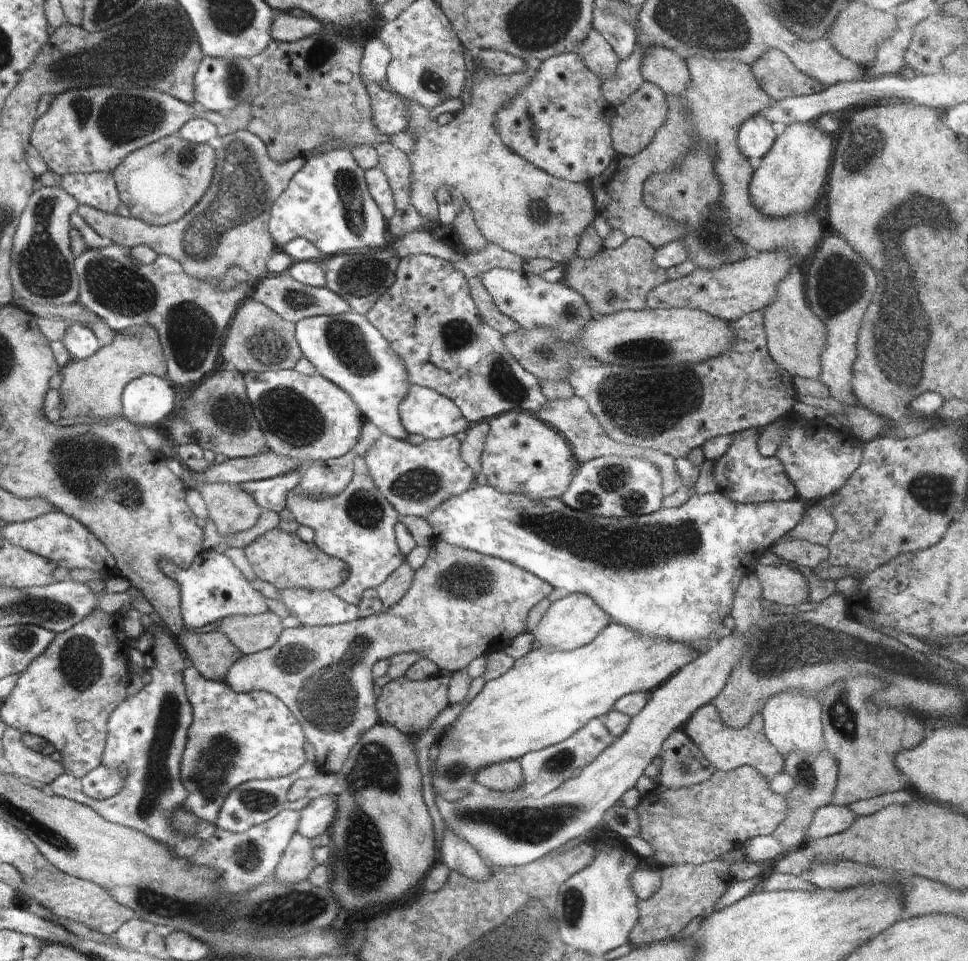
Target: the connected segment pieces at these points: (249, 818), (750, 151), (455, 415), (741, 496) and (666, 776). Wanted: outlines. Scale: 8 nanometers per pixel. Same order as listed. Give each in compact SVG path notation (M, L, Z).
M306 761L300 770L296 770L294 774L278 777L276 779L254 779L248 780L240 786L236 786L234 790L226 796L218 818L216 818L215 826L217 829L222 829L233 833L246 832L253 826L262 824L276 816L282 809L286 808L288 790L296 778L308 778L313 780L314 776L319 771L318 767L312 762Z
M761 111L756 116L748 118L738 131L738 148L744 152L744 156L753 164L758 161L772 148L778 133L779 127L776 127L768 118L764 118Z
M411 383L408 394L404 396L404 400L398 406L398 414L400 422L404 426L404 430L408 434L419 434L425 439L441 439L449 436L455 436L458 432L466 431L469 424L462 416L460 409L452 400L438 394L431 388L426 388L420 385Z
M748 428L740 433L734 434L732 444L728 446L726 454L722 458L715 460L712 470L714 479L720 491L727 493L736 502L776 502L792 500L798 498L794 484L788 480L788 475L782 466L782 462L776 456L762 456L758 450L757 442L759 428Z
M680 728L674 730L662 744L662 766L660 766L660 785L667 790L679 790L700 784L711 778L717 771L698 746Z

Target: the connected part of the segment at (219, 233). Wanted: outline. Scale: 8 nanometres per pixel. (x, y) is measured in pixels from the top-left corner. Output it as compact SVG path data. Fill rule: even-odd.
M244 128L221 136L221 140L221 146L215 150L215 171L210 188L198 201L198 204L176 222L171 222L166 226L156 226L134 217L126 218L117 213L102 212L100 209L83 204L79 204L76 211L84 219L84 222L100 236L110 238L113 243L126 248L140 245L149 246L158 255L166 255L178 260L182 264L182 268L186 270L186 274L190 274L198 280L206 280L206 282L214 282L218 285L233 266L243 268L247 273L255 274L263 271L266 268L266 261L272 256L272 250L274 250L273 238L269 233L268 226L270 209L276 202L276 198L288 188L292 177L304 166L306 159L296 157L278 164L268 156L266 144L258 136Z

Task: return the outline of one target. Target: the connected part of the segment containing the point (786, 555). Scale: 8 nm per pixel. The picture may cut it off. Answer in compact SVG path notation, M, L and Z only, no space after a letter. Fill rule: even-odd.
M782 540L780 544L776 544L772 548L768 548L776 556L779 556L784 563L790 564L791 566L804 566L804 568L819 568L819 564L824 562L829 556L829 550L827 546L820 544L810 544L806 540Z

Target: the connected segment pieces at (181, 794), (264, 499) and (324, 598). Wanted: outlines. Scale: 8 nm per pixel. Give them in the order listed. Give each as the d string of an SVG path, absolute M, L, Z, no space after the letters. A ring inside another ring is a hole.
M154 623L137 639L138 650L144 656L144 666L152 680L136 696L124 700L110 716L102 762L110 770L126 772L120 792L104 800L90 798L83 792L81 778L66 772L50 783L48 789L51 794L88 805L114 824L144 832L148 838L166 844L176 858L187 860L194 856L202 840L193 835L180 835L172 826L172 815L180 808L184 809L188 794L180 780L180 761L192 722L192 706L183 680L185 655L169 631L158 630Z
M292 470L288 474L276 476L276 478L248 481L240 484L244 492L248 492L254 502L263 510L269 510L280 514L286 507L286 496L292 488L296 488L302 477L301 470Z
M279 590L288 614L304 626L337 625L358 619L358 607L340 600L333 591Z

